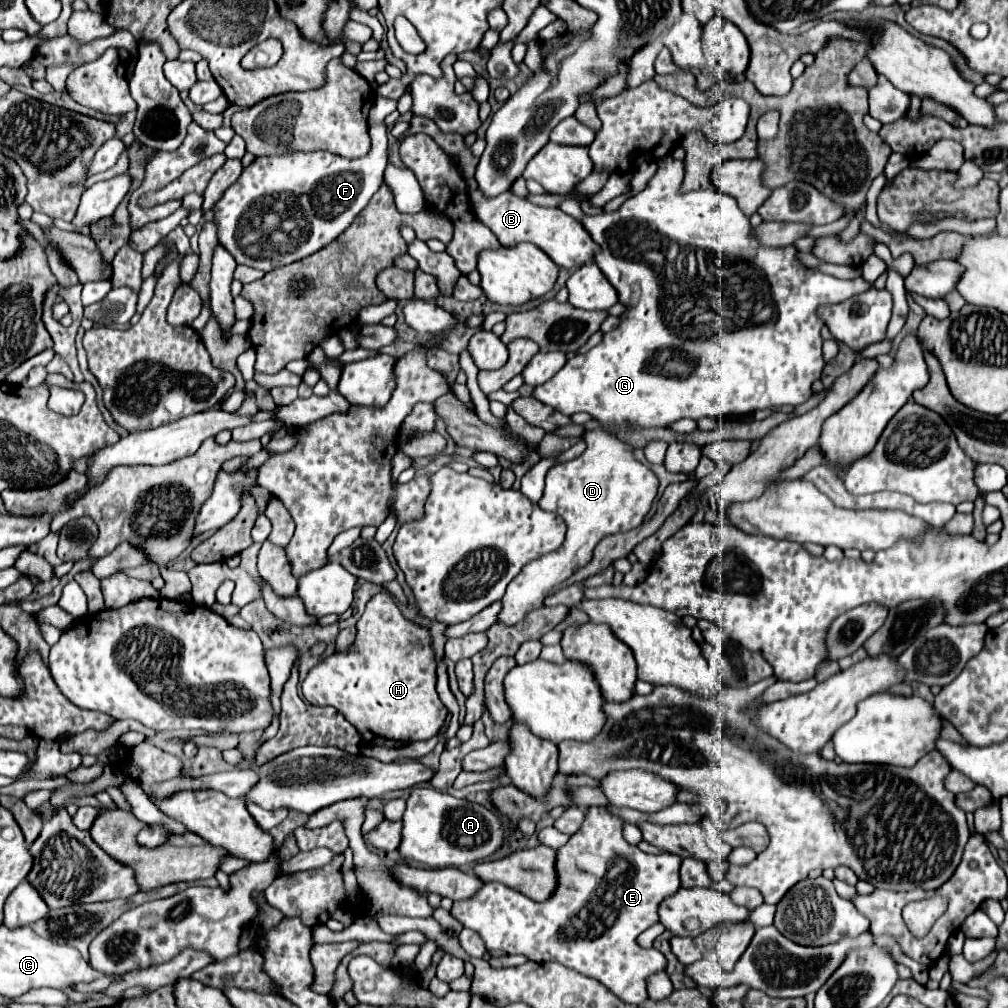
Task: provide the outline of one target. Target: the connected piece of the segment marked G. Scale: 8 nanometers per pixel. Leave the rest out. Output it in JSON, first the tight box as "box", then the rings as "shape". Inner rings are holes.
{"box":[534,157,872,427],"shape":[[[664,157],[646,189],[614,213],[592,217],[584,215],[576,201],[560,201],[560,209],[582,219],[584,229],[600,247],[594,263],[618,291],[620,303],[626,305],[618,329],[604,333],[604,339],[594,349],[572,357],[552,381],[536,387],[534,397],[564,415],[584,411],[606,425],[670,427],[684,417],[698,421],[702,417],[742,417],[776,405],[796,407],[812,395],[810,387],[820,379],[824,367],[820,337],[824,323],[816,315],[816,307],[842,303],[872,287],[862,277],[838,279],[806,269],[796,261],[792,245],[760,245],[752,237],[748,217],[732,197],[714,191],[680,193],[682,171],[674,161]],[[658,235],[670,241],[654,239]],[[690,253],[698,259],[692,273],[688,273]]]}

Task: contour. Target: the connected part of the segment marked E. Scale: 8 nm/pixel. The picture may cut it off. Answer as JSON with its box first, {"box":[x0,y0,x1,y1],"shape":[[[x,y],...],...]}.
{"box":[450,807,680,1005],"shape":[[[606,807],[586,809],[586,819],[582,827],[568,839],[564,847],[556,851],[556,893],[548,901],[534,903],[524,895],[502,883],[484,883],[468,901],[454,901],[450,915],[462,923],[462,927],[476,931],[486,949],[500,949],[508,955],[524,955],[530,961],[544,963],[556,961],[570,969],[576,969],[600,983],[604,983],[616,997],[624,1003],[638,1005],[648,999],[646,977],[666,969],[666,957],[658,949],[642,949],[636,937],[658,921],[658,905],[662,899],[674,895],[680,889],[680,863],[678,855],[662,853],[648,855],[638,847],[630,845],[622,835],[622,825],[626,821],[612,815]]]}

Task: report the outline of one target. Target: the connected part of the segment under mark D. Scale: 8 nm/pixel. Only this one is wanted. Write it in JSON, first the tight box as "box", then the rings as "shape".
{"box":[498,429,658,625],"shape":[[[594,429],[588,431],[586,451],[566,463],[554,465],[546,473],[546,489],[538,505],[546,511],[558,513],[566,523],[566,539],[560,549],[530,561],[508,585],[506,595],[502,597],[502,613],[498,621],[504,625],[516,625],[524,619],[526,613],[538,609],[544,603],[548,591],[576,573],[580,567],[588,565],[592,551],[602,537],[608,533],[624,533],[636,529],[644,523],[644,517],[652,509],[654,497],[658,491],[658,477],[650,467],[640,463],[634,457],[634,447],[620,441],[616,435]]]}

